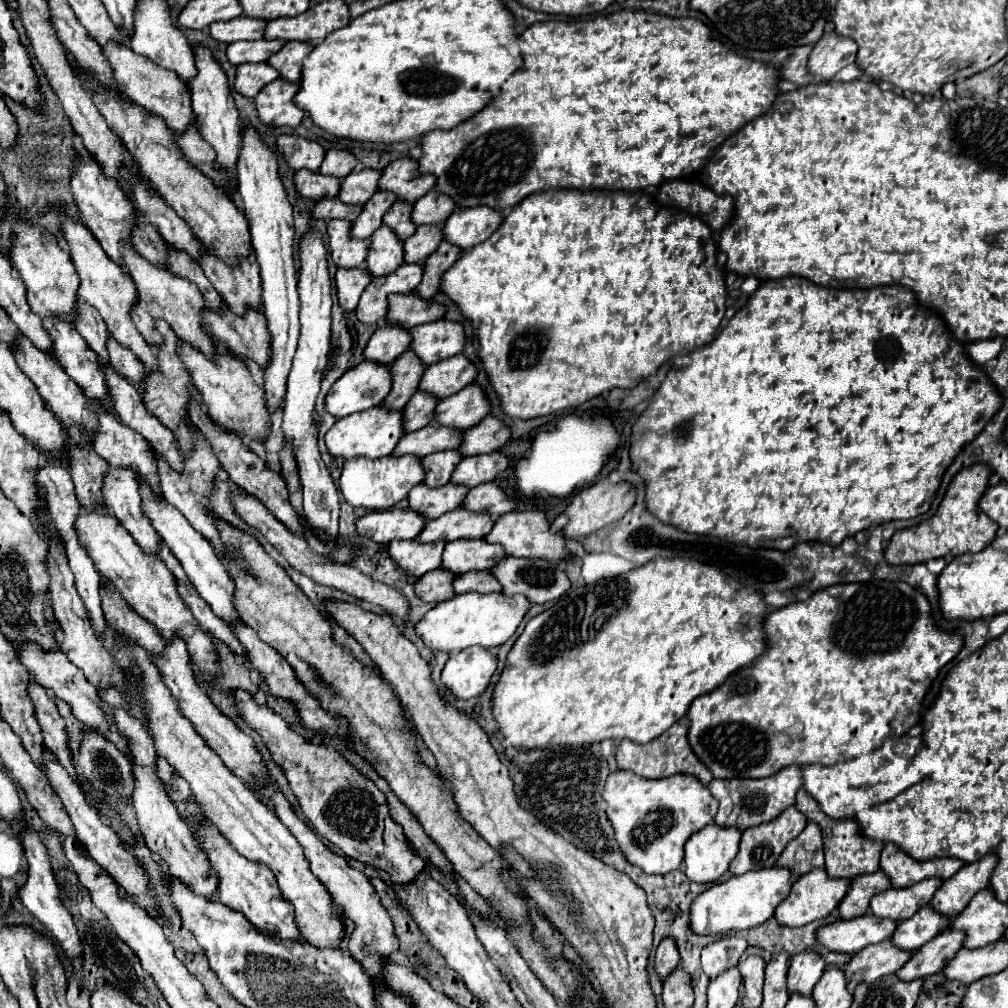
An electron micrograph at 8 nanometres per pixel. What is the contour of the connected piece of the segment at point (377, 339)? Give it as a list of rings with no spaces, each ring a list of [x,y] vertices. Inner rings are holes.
[[[391,324],[379,326],[365,348],[365,360],[393,364],[411,346],[411,334],[407,328],[391,328]]]

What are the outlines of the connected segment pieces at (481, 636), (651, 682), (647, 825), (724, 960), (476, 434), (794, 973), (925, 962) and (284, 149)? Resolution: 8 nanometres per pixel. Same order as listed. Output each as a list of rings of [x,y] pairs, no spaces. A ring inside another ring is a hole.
[[[477,592],[463,594],[431,608],[417,624],[417,634],[423,638],[427,646],[441,652],[461,652],[475,644],[483,648],[499,648],[515,634],[529,608],[531,602],[525,596],[477,594]]]
[[[651,560],[643,568],[635,568],[627,574],[617,578],[601,580],[591,586],[583,586],[577,590],[567,592],[557,600],[557,604],[533,620],[527,622],[523,634],[515,642],[513,650],[507,656],[507,666],[501,674],[501,680],[493,692],[493,714],[501,728],[501,734],[515,746],[515,748],[555,748],[555,746],[571,746],[583,748],[593,742],[601,742],[605,738],[629,738],[637,744],[647,744],[659,738],[671,724],[679,722],[687,716],[691,702],[721,686],[735,670],[749,666],[757,656],[761,656],[767,648],[767,634],[763,632],[763,622],[771,608],[763,602],[761,594],[755,588],[743,586],[739,580],[727,576],[717,566],[703,564],[699,560]]]
[[[615,770],[607,778],[603,798],[609,802],[607,818],[613,824],[621,850],[627,860],[643,868],[645,874],[667,874],[679,868],[687,838],[711,824],[719,808],[719,802],[711,796],[707,786],[691,774],[649,780],[627,770]]]
[[[729,936],[717,942],[711,942],[701,952],[701,966],[709,978],[715,978],[723,970],[737,966],[741,954],[747,950],[747,940]]]
[[[485,416],[481,424],[465,430],[463,444],[459,446],[459,450],[463,452],[463,456],[487,454],[503,448],[509,440],[511,440],[511,428],[495,416]]]
[[[803,950],[797,956],[793,956],[789,964],[789,976],[787,976],[787,988],[789,992],[799,992],[803,996],[809,996],[817,980],[821,978],[825,970],[825,960],[815,950]]]
[[[947,928],[939,936],[935,936],[931,942],[921,946],[913,958],[897,972],[899,978],[903,980],[915,980],[915,978],[927,978],[931,974],[937,974],[949,964],[955,954],[963,948],[965,932]]]
[[[279,136],[277,140],[277,150],[285,156],[287,164],[293,170],[309,168],[309,170],[319,170],[323,158],[325,158],[325,148],[309,138],[303,136]]]

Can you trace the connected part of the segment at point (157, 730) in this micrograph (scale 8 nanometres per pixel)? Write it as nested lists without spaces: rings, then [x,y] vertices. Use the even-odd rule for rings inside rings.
[[[137,646],[133,650],[133,656],[143,670],[143,680],[137,684],[137,688],[143,692],[141,696],[149,716],[147,730],[153,738],[157,754],[167,758],[175,772],[191,784],[199,808],[203,808],[203,814],[217,826],[219,832],[223,832],[223,836],[227,836],[231,846],[247,860],[265,864],[275,874],[283,896],[295,906],[295,922],[299,924],[303,938],[317,948],[339,948],[343,942],[343,922],[339,916],[341,912],[333,906],[327,888],[311,872],[303,856],[303,848],[299,846],[295,836],[275,816],[275,812],[265,806],[243,784],[243,780],[239,780],[223,764],[223,760],[195,732],[193,724],[183,718],[183,714],[179,712],[179,704],[173,700],[169,688],[161,682],[161,674],[147,652]]]

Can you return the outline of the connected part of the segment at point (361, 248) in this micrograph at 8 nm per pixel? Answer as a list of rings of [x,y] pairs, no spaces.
[[[331,220],[327,228],[331,256],[339,268],[359,268],[361,264],[365,264],[367,248],[371,246],[371,238],[369,240],[351,238],[349,228],[351,228],[349,220]]]

